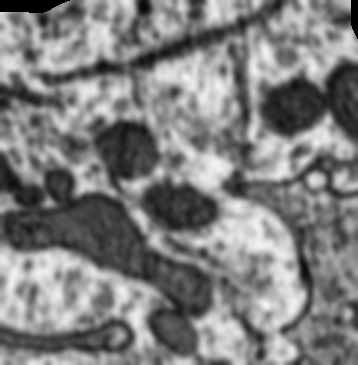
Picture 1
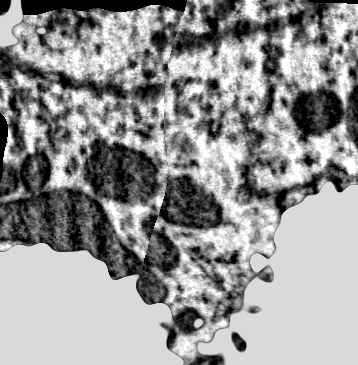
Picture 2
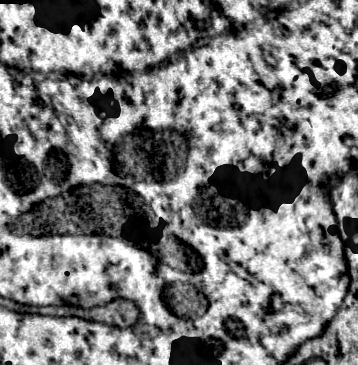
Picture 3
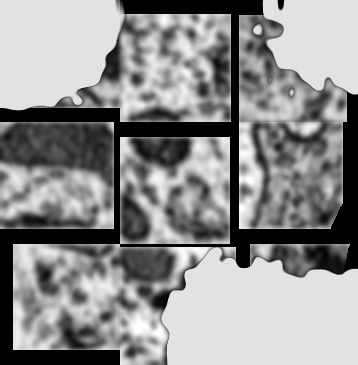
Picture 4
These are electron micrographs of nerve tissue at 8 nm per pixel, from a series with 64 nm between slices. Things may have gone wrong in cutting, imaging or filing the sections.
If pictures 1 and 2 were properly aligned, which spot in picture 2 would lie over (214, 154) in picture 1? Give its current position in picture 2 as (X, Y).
(227, 138)

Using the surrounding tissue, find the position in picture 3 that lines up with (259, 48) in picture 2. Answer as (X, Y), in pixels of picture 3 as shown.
(252, 47)

